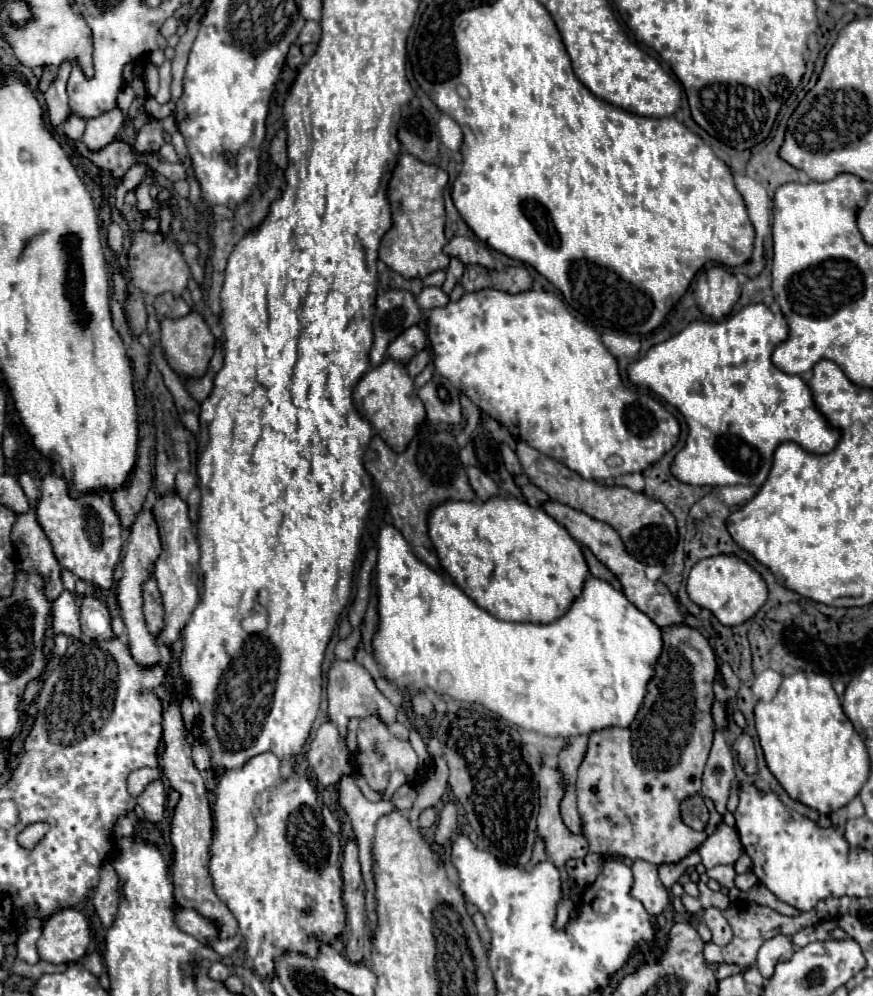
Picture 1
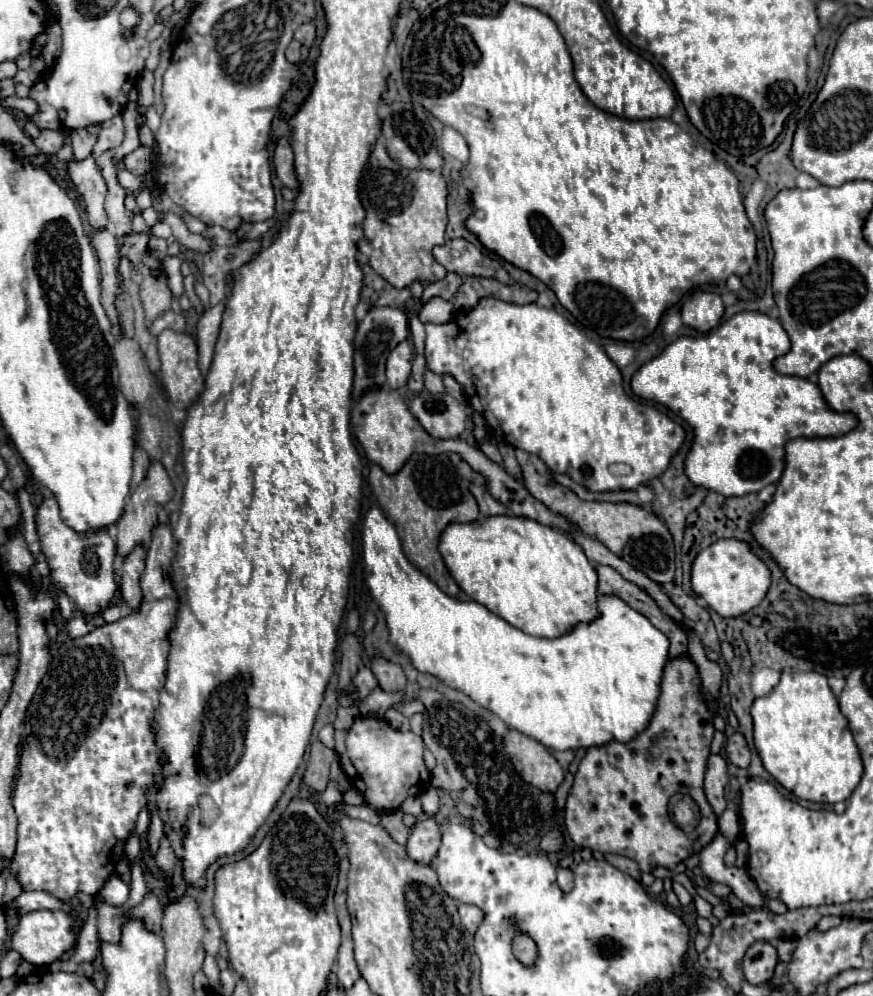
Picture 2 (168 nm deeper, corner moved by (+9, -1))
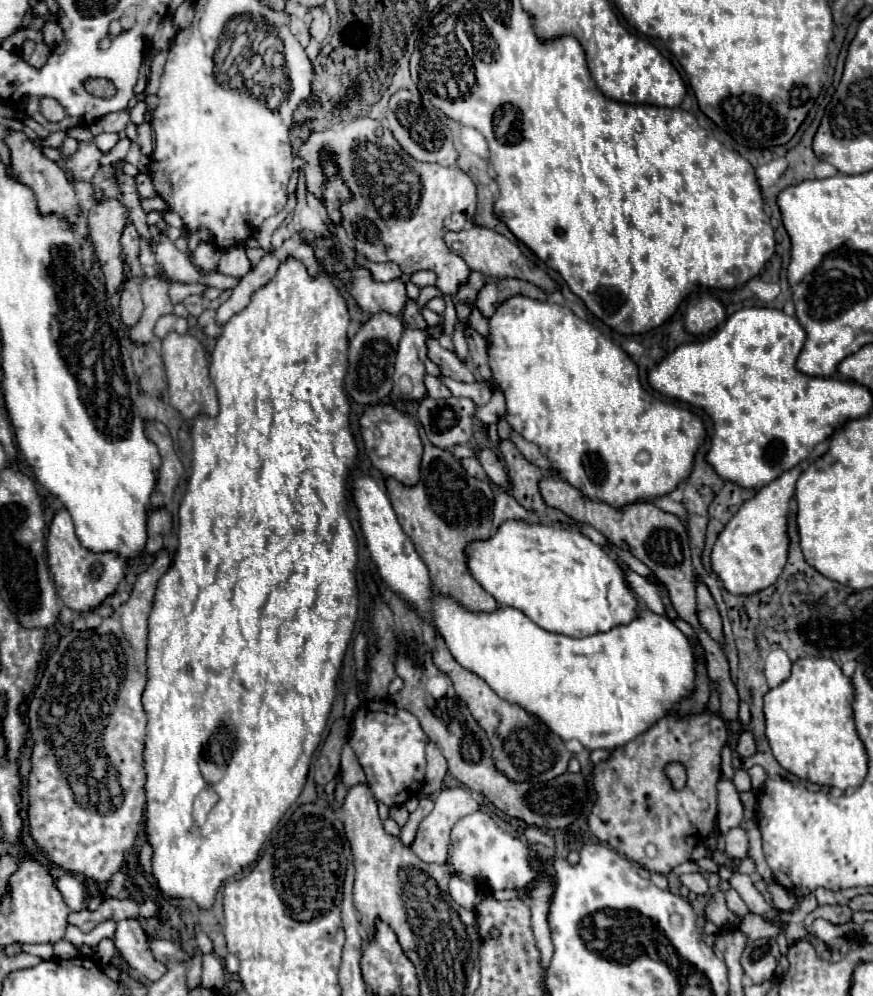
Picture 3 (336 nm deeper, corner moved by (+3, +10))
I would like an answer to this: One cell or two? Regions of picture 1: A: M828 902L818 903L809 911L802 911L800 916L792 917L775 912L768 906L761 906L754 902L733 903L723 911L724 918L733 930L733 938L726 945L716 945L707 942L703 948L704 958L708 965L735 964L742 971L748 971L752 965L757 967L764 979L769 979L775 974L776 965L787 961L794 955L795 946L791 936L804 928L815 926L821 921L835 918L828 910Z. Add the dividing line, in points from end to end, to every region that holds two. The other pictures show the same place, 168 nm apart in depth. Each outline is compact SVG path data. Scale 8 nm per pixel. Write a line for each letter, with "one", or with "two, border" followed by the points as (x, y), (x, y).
A: two, border (790, 937), (778, 932), (768, 937), (756, 951), (755, 964)

